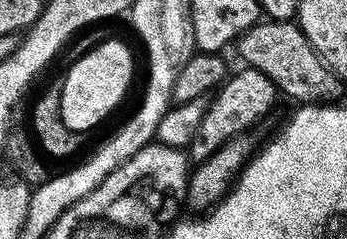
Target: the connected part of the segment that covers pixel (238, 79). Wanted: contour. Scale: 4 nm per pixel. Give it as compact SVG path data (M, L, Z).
M244 66L243 71L239 71L230 76L214 92L213 98L207 104L205 117L201 117L201 126L197 129L197 137L193 137L189 148L189 155L196 164L204 163L221 145L225 145L230 139L238 139L248 134L250 127L255 127L275 105L277 92L273 81L265 77L256 67Z

